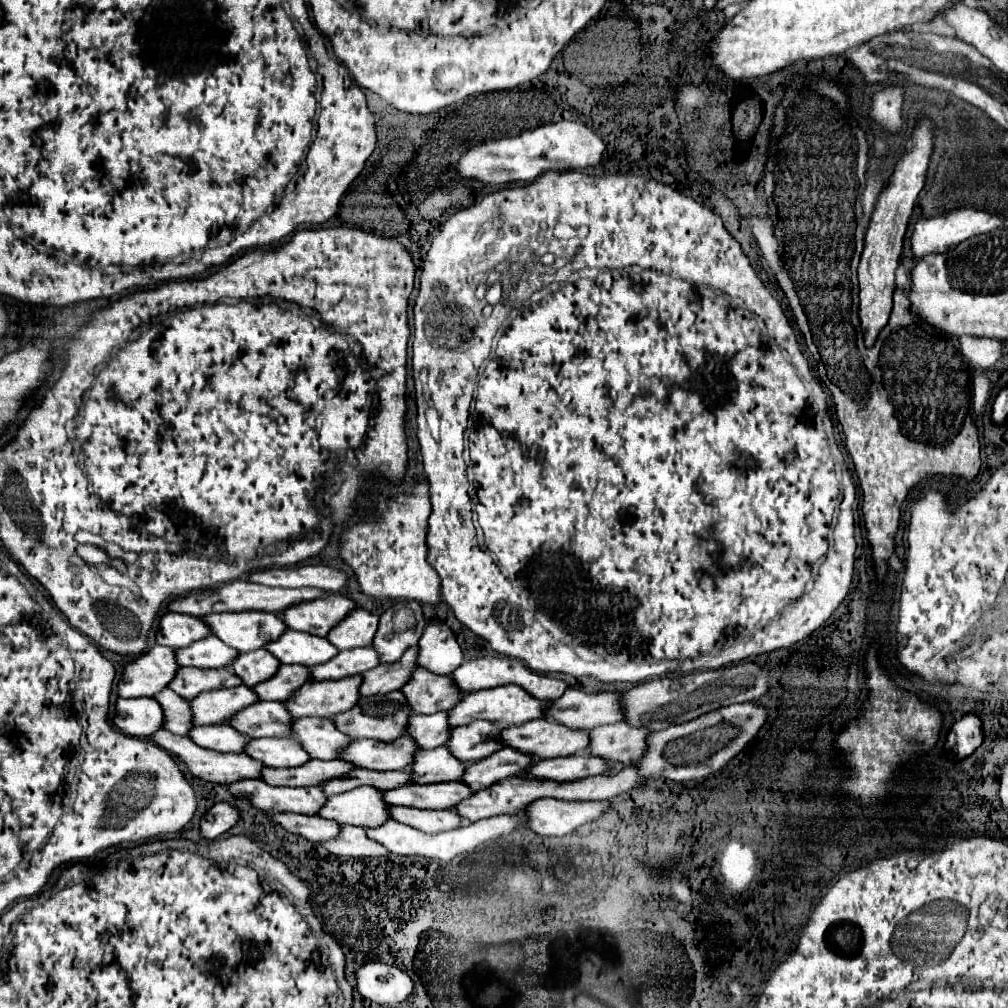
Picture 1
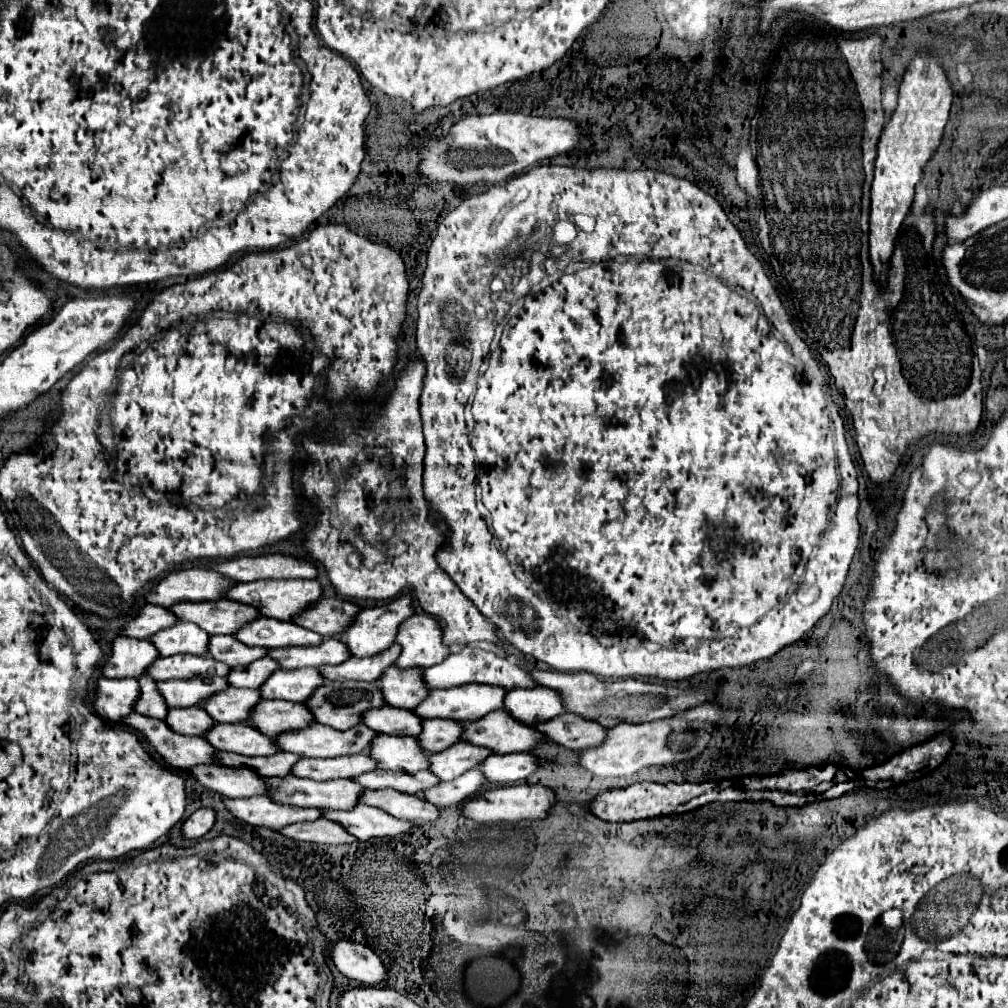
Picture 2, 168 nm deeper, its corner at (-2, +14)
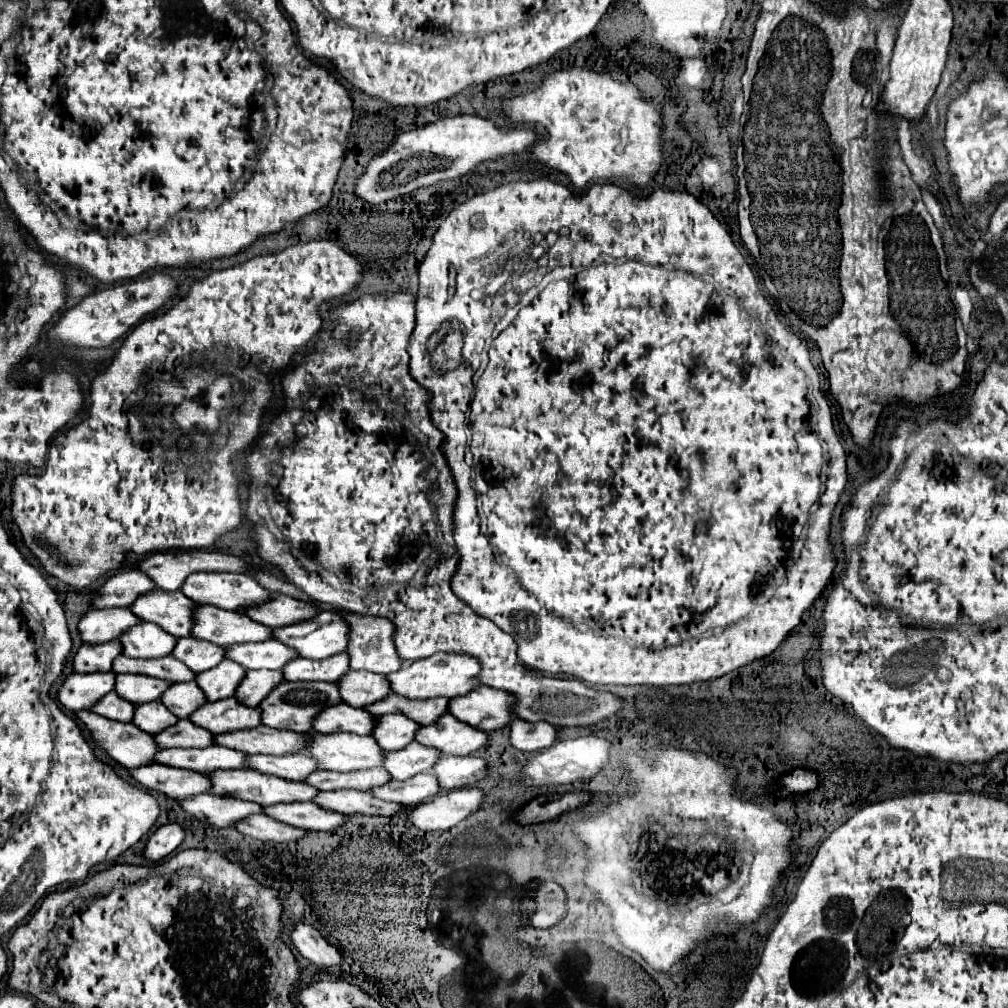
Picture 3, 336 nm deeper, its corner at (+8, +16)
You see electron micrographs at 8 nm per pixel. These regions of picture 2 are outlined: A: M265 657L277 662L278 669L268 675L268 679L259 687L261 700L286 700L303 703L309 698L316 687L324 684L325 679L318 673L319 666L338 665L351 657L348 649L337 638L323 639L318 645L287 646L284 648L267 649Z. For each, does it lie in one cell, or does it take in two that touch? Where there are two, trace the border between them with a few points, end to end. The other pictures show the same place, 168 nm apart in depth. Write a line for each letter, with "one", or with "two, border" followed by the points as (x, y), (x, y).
A: two, border (278, 667), (288, 669), (310, 666), (316, 669)

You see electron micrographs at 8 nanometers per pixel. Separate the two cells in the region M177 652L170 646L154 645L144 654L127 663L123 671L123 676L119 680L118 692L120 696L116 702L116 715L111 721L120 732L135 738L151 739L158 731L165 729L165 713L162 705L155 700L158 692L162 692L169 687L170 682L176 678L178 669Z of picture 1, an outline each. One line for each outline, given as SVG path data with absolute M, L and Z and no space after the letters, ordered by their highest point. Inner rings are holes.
M156 644L126 664L117 694L121 698L157 696L169 687L181 667L175 648Z
M153 697L118 698L116 715L111 721L120 732L135 738L151 739L165 729L165 713L162 705Z

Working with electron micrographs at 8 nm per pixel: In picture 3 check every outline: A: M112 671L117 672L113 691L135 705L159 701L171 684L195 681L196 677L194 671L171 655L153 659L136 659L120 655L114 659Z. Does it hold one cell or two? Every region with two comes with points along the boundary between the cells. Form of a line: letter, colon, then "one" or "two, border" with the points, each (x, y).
A: two, border (117, 674), (121, 672), (144, 674), (168, 679), (173, 682)

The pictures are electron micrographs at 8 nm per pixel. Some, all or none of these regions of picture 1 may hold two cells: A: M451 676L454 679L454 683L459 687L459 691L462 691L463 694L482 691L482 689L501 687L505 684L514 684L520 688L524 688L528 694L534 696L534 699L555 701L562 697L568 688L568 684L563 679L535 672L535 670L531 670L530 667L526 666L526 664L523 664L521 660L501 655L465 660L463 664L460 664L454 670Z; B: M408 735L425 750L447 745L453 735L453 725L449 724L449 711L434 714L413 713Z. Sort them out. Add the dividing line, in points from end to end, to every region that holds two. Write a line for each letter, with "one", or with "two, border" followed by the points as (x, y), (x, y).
A: one
B: one

